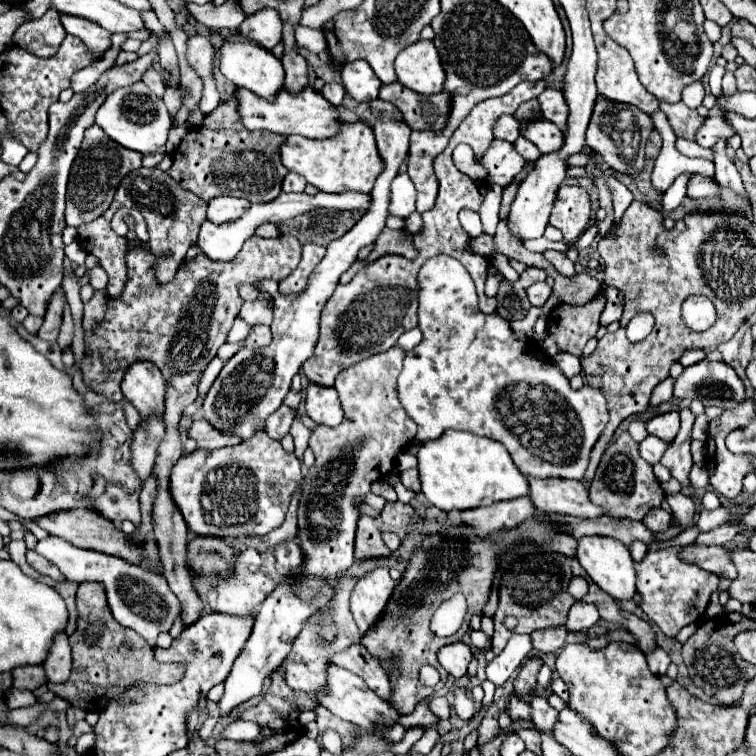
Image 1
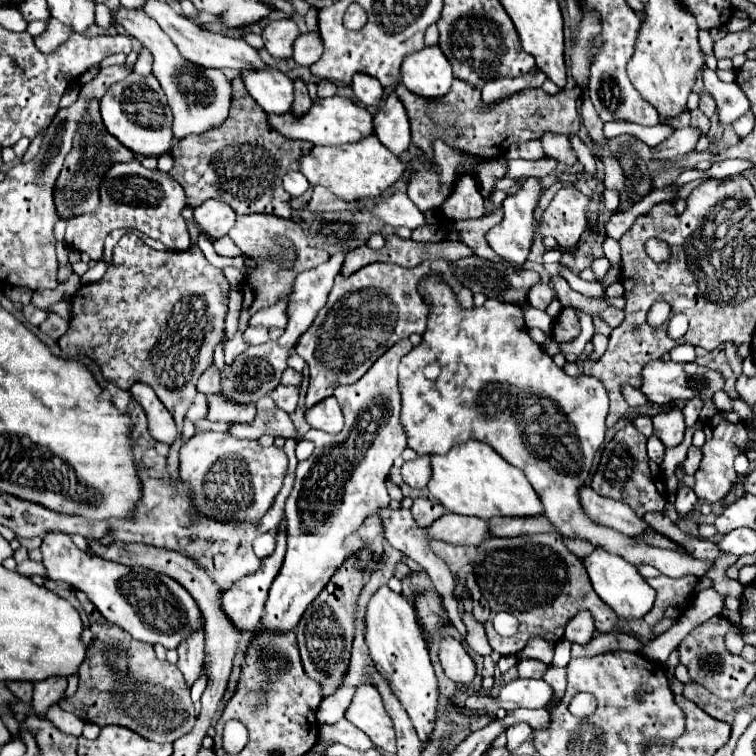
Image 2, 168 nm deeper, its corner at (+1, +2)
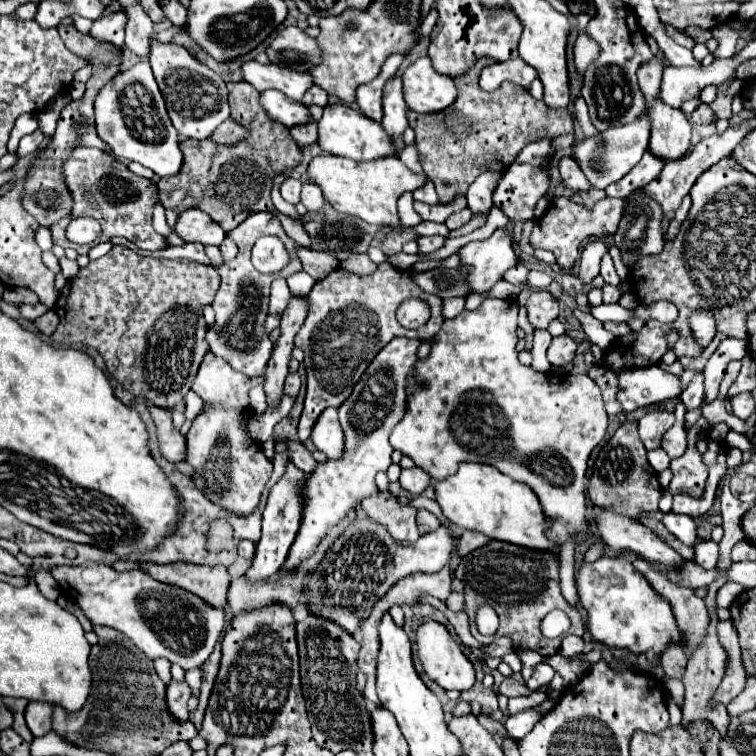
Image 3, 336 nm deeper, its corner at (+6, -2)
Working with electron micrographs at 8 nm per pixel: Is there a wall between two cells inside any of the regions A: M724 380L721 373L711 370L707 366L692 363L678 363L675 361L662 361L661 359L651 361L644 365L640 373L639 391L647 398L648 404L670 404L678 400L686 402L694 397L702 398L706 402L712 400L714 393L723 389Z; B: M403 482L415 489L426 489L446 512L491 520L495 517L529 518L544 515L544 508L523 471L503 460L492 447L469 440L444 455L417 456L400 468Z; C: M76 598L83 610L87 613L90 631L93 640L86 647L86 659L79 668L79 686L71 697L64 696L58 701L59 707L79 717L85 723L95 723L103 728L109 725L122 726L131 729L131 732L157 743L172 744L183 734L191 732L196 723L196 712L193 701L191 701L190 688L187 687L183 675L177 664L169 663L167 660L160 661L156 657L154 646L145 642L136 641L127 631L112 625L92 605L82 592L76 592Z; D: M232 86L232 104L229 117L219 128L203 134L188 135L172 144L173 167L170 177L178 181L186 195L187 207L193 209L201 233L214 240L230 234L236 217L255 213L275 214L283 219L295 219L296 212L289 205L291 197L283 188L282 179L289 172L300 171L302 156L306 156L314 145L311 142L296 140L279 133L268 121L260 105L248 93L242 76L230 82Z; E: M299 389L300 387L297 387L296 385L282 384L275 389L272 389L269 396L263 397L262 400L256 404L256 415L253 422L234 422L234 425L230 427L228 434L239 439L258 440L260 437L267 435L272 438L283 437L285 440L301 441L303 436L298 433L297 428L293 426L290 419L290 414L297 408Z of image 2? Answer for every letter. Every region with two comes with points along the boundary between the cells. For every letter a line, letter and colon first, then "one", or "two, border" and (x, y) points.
A: one
B: two, border (430, 456), (431, 475), (425, 488)
C: one
D: two, border (193, 209), (204, 200), (215, 199), (225, 202), (237, 216)
E: two, border (268, 396), (275, 404), (289, 414)

